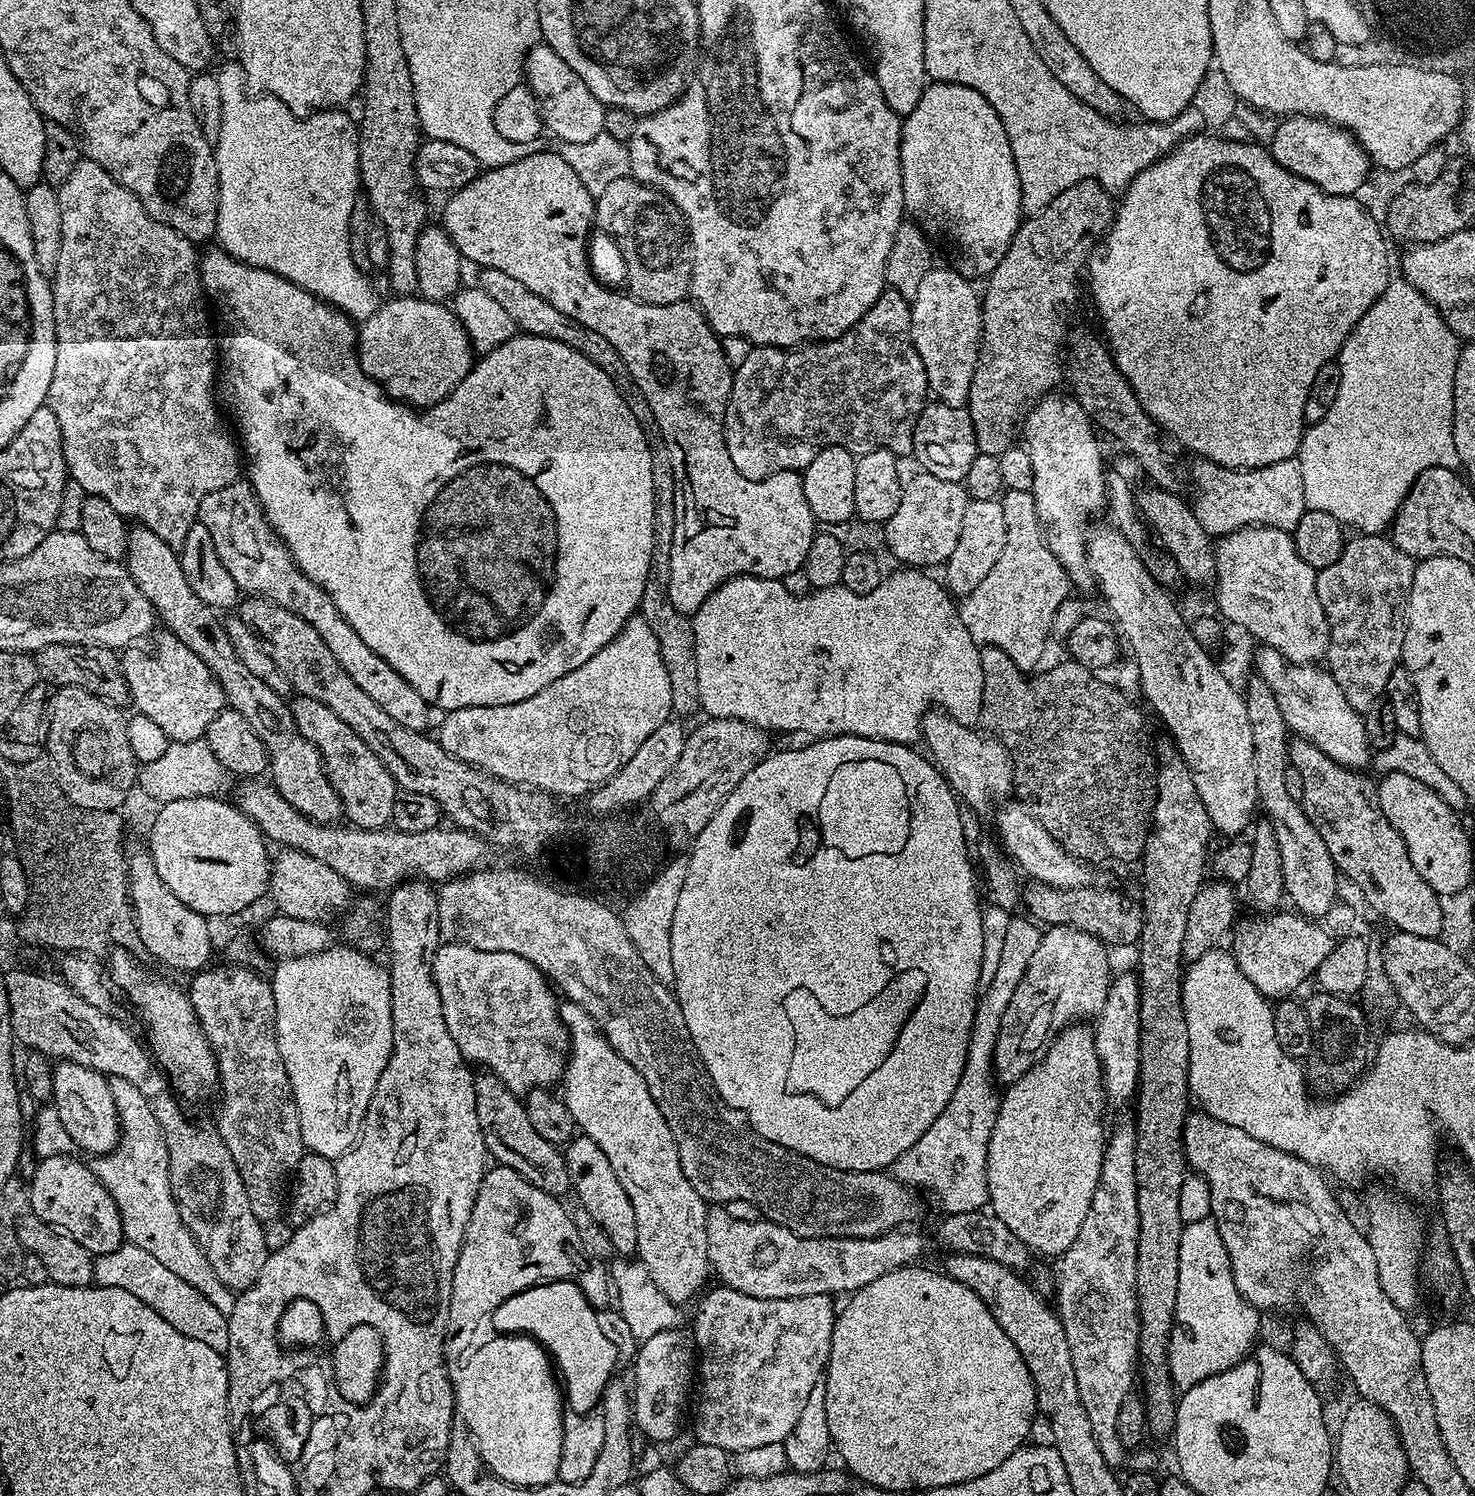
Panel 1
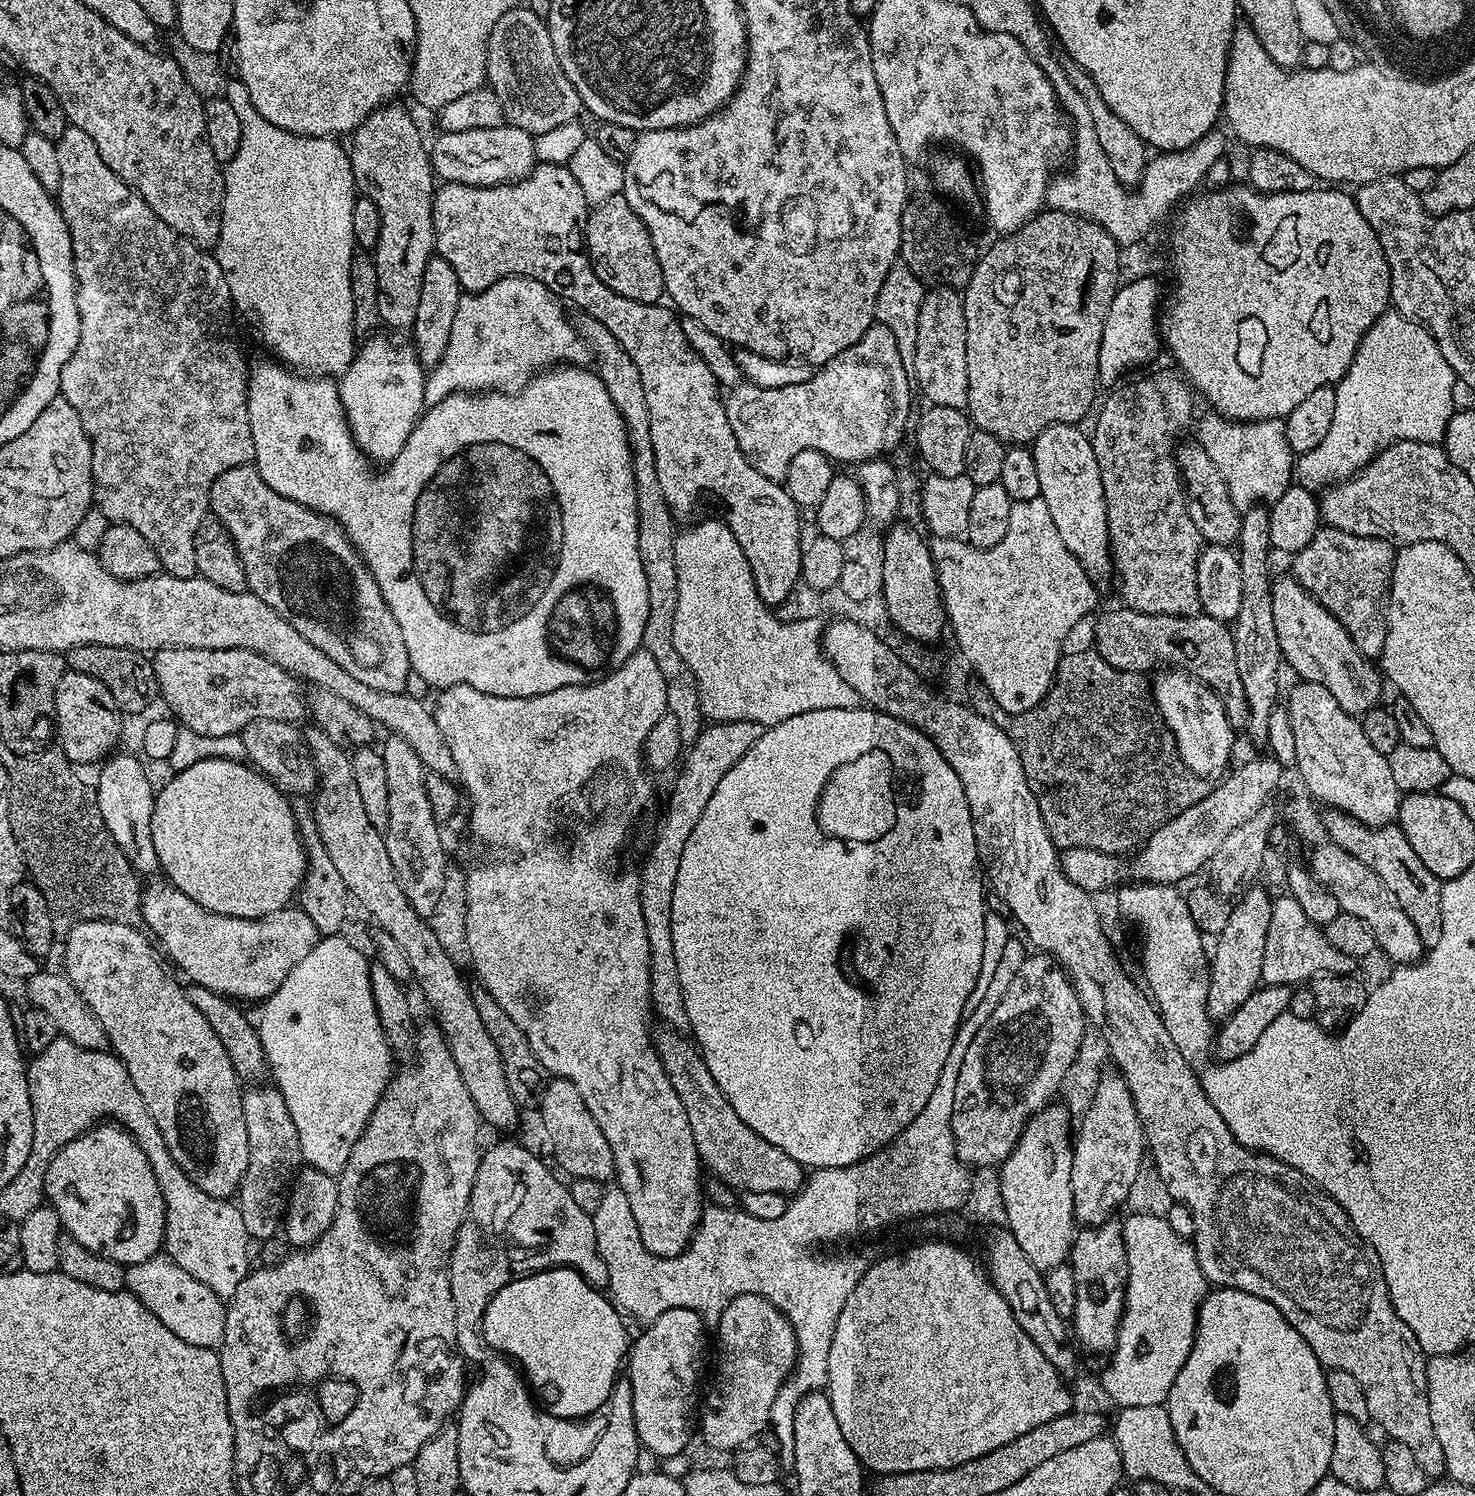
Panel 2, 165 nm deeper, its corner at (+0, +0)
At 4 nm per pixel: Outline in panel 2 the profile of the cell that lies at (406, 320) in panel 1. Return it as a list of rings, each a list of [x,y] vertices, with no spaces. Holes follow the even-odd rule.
[[[369,335],[360,345],[350,366],[339,377],[338,387],[354,442],[369,461],[377,460],[377,465],[387,466],[406,446],[406,438],[410,438],[416,421],[425,411],[426,370],[411,343],[399,344],[388,336],[378,335]]]

